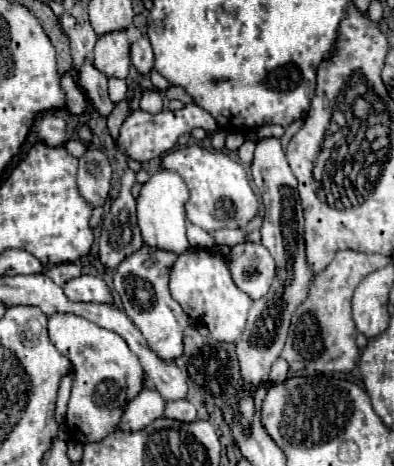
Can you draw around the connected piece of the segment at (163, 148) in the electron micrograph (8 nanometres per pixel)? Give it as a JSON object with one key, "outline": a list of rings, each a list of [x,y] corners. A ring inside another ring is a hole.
{"outline":[[[188,104],[186,108],[178,110],[178,112],[170,112],[170,110],[162,110],[160,114],[148,114],[144,110],[134,110],[128,120],[122,124],[120,128],[120,138],[118,138],[118,144],[116,148],[118,150],[124,150],[130,158],[134,160],[140,160],[140,162],[148,162],[152,158],[160,158],[163,154],[172,150],[174,144],[176,144],[176,138],[180,134],[186,134],[186,132],[192,132],[194,128],[204,128],[206,132],[216,132],[218,130],[218,124],[214,122],[214,118],[202,110],[200,106],[196,104]]]}

